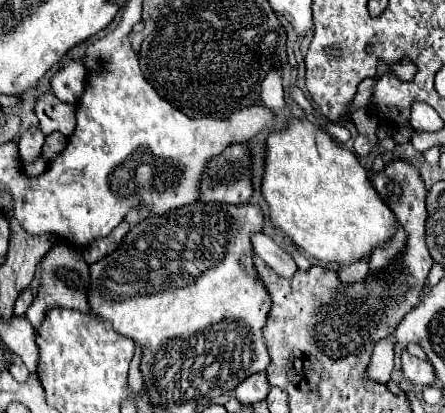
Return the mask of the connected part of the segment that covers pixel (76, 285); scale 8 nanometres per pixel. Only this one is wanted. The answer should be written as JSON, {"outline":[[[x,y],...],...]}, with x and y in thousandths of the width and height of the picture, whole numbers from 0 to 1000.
{"outline":[[[119,593],[101,622],[88,637],[88,695],[83,695],[83,719],[70,748],[56,758],[65,782],[83,797],[97,782],[97,768],[119,748],[173,748],[173,753],[200,753],[196,748],[196,671],[200,671],[200,642],[191,637],[182,608],[160,603],[155,593]]]}

